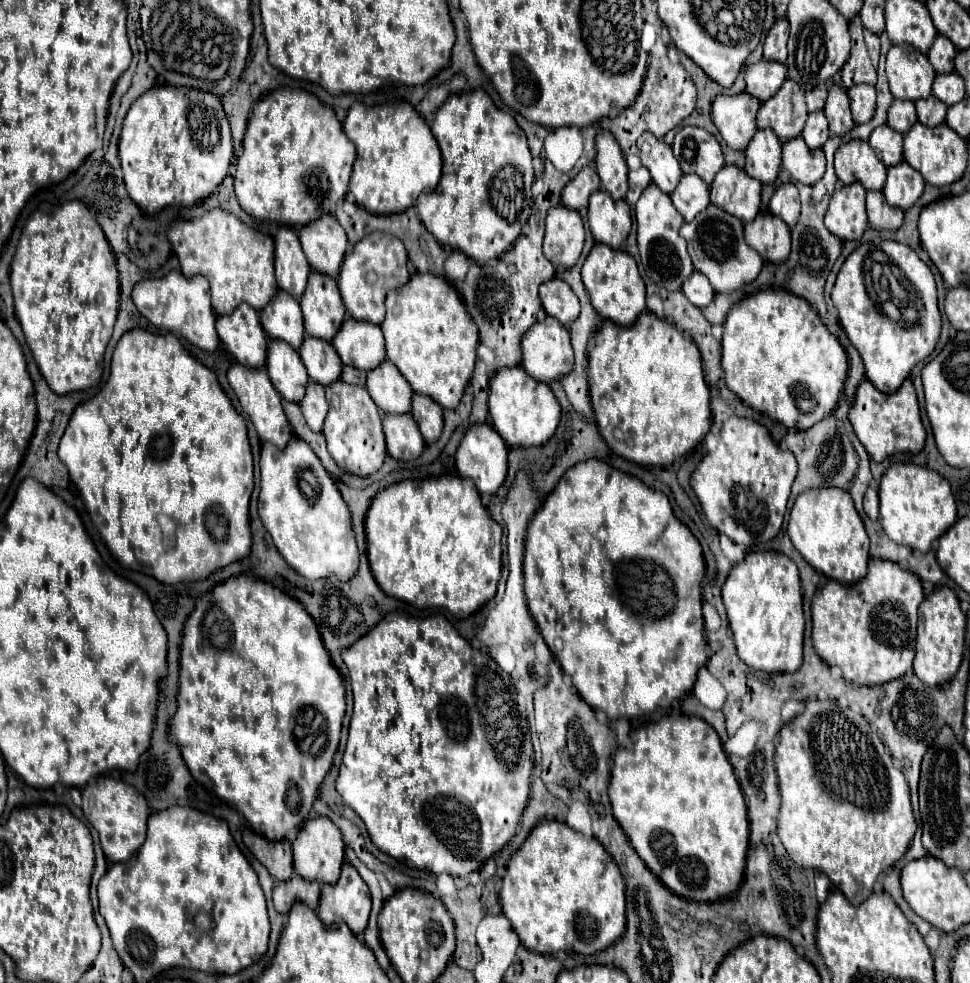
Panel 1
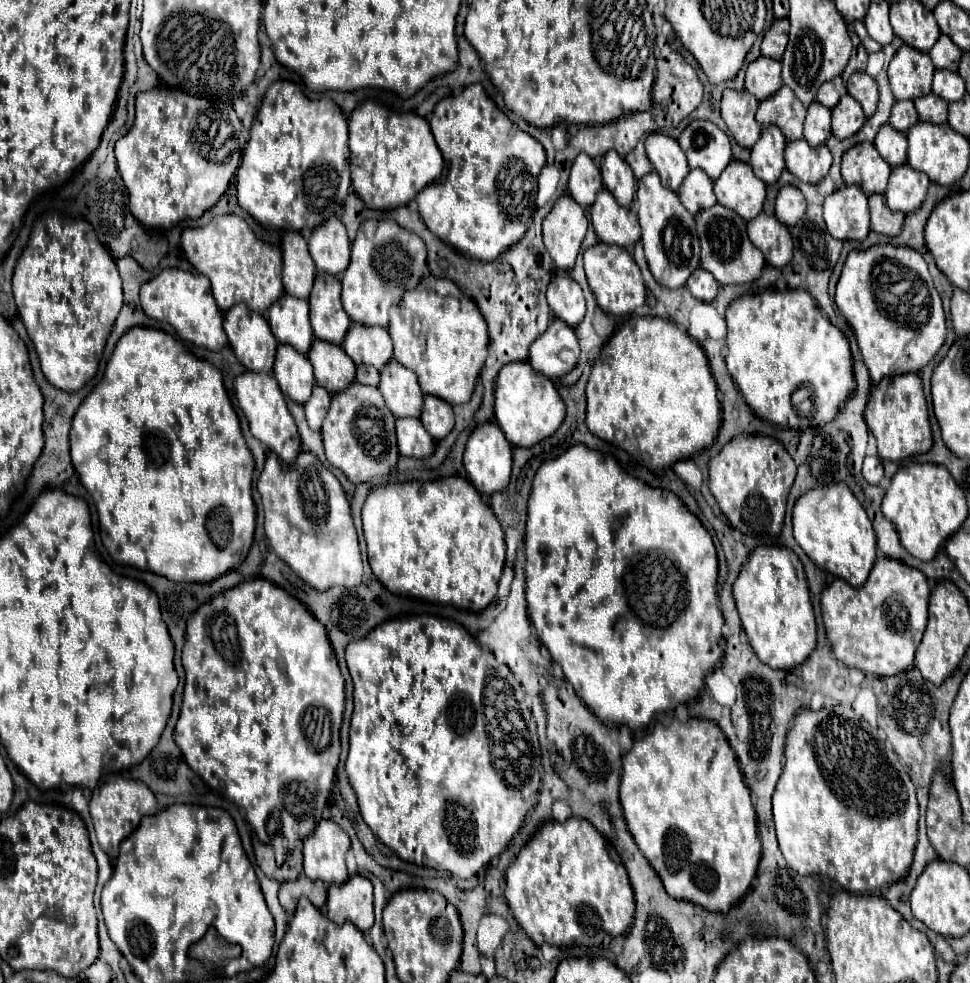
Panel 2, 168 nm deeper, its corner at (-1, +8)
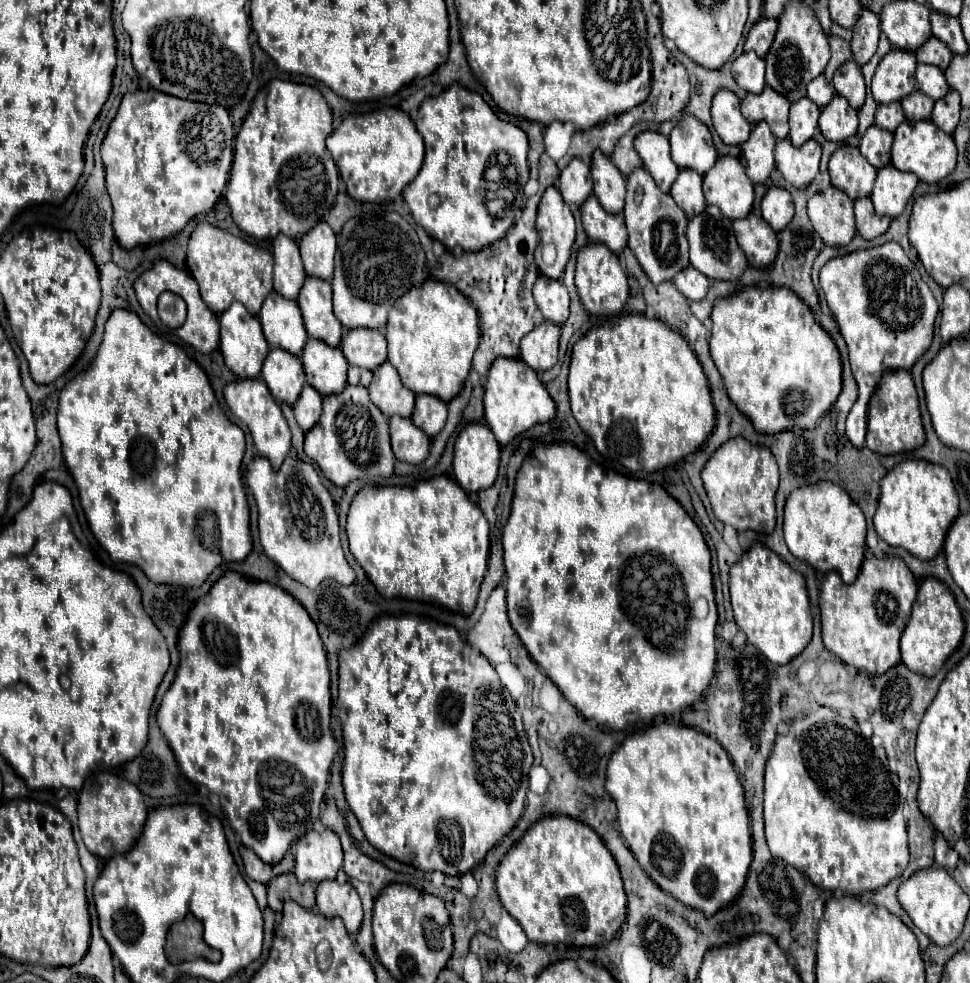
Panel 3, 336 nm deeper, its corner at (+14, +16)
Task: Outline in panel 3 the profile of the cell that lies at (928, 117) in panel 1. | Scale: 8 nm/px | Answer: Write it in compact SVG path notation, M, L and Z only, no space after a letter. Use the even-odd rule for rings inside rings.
M916 90L902 100L902 108L904 108L906 120L930 120L934 100Z

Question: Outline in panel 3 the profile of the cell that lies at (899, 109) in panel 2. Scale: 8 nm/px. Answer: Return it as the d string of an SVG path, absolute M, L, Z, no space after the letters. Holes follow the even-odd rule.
M892 102L892 104L880 104L876 110L876 126L884 128L888 132L894 132L898 128L898 124L904 122L904 112L900 102Z

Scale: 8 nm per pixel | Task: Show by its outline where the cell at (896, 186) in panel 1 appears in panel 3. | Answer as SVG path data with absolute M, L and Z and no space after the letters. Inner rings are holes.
M892 164L886 168L880 168L874 184L874 192L870 196L874 202L876 214L890 216L890 218L900 216L916 184L918 184L918 178L910 172L900 172L892 168Z

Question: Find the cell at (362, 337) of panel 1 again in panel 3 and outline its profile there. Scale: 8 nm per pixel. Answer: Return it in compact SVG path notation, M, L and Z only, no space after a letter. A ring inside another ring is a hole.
M368 328L346 330L340 348L348 364L358 368L376 370L380 364L386 362L386 340L384 334L378 330Z

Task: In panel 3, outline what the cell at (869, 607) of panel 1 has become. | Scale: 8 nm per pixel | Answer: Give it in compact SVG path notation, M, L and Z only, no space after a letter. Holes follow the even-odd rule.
M866 558L862 572L852 586L844 586L836 572L828 572L820 590L822 640L844 664L868 674L884 674L900 662L900 634L908 622L910 608L916 600L916 580L908 566L892 558Z

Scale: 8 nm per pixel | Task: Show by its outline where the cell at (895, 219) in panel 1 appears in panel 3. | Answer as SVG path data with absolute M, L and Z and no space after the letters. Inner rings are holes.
M870 198L856 200L854 214L856 214L856 230L864 240L874 240L876 236L884 234L890 226L888 216L876 216Z

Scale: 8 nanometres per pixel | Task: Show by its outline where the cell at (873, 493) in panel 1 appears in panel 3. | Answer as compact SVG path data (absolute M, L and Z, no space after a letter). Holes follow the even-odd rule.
M896 242L832 258L820 270L820 286L850 350L852 374L858 382L858 400L846 418L846 436L854 446L862 448L868 402L874 390L886 372L910 370L930 348L938 302Z

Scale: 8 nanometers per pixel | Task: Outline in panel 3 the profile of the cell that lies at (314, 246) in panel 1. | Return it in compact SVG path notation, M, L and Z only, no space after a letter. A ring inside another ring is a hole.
M326 222L316 224L308 236L300 240L300 254L304 262L304 270L308 276L322 278L326 282L332 280L334 274L334 254L336 254L336 234Z

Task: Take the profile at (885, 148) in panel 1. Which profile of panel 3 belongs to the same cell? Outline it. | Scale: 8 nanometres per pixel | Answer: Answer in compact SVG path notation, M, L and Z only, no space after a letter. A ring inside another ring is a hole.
M878 126L868 128L868 132L862 136L862 142L860 142L862 156L874 168L884 168L890 164L890 148L892 148L892 134L884 132Z

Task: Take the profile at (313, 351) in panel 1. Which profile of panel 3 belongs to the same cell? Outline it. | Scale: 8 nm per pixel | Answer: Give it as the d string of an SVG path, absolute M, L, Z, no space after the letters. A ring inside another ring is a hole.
M310 338L302 352L306 382L322 396L342 392L346 386L348 362L340 348L330 348L322 340Z

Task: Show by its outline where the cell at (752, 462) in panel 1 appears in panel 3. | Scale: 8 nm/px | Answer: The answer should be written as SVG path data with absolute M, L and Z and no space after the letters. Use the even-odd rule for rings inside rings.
M732 438L706 462L702 470L704 488L712 502L716 518L730 524L738 532L744 530L764 530L772 534L776 526L776 488L778 488L778 468L772 454L764 446L752 446L744 438Z

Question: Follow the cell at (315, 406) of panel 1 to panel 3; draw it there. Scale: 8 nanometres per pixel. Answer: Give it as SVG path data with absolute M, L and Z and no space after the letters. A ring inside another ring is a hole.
M304 386L304 392L300 394L300 400L292 406L296 420L300 424L300 428L304 432L308 432L316 420L320 418L322 412L322 396L312 388L312 386Z

